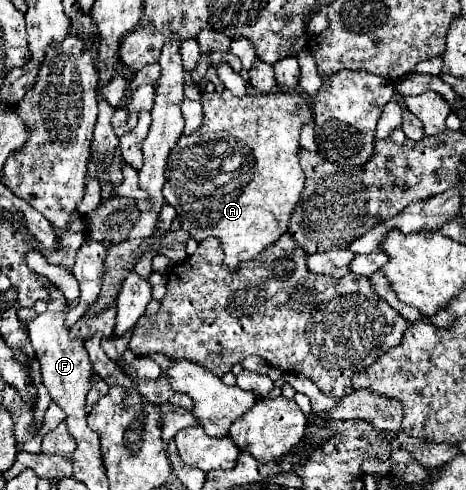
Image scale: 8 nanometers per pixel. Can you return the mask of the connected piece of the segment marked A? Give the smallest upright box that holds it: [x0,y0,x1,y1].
[164,90,314,268]

